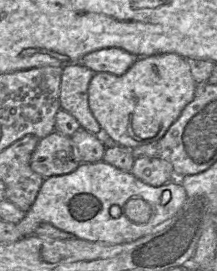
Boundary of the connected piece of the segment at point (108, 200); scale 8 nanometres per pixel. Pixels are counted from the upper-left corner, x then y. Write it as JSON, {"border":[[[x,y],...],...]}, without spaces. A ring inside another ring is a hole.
{"border":[[[104,160],[81,163],[69,174],[45,178],[34,203],[16,226],[23,237],[35,234],[40,224],[49,223],[79,239],[123,244],[156,231],[177,214],[187,198],[185,188],[178,179],[154,187],[142,182],[131,172],[122,171]],[[130,198],[143,198],[150,203],[152,215],[148,222],[137,224],[126,216],[124,206]],[[114,205],[121,208],[118,217],[110,214],[110,208]]]}

